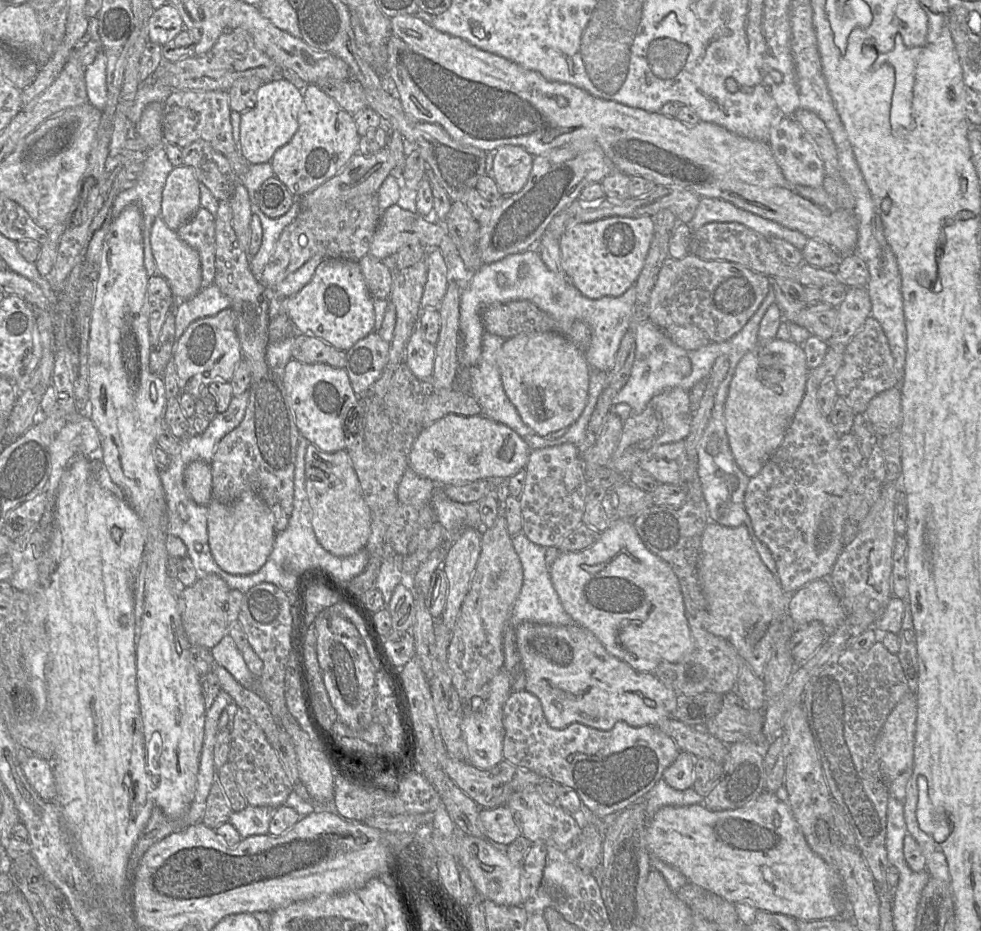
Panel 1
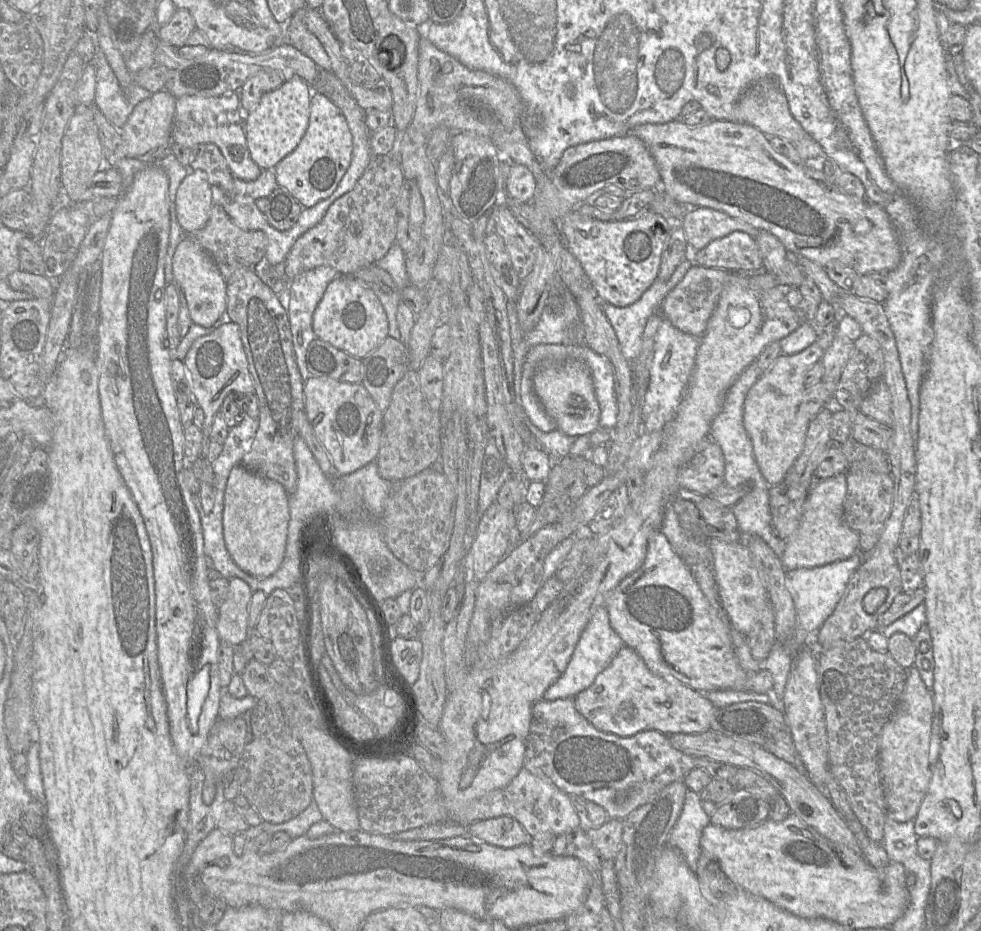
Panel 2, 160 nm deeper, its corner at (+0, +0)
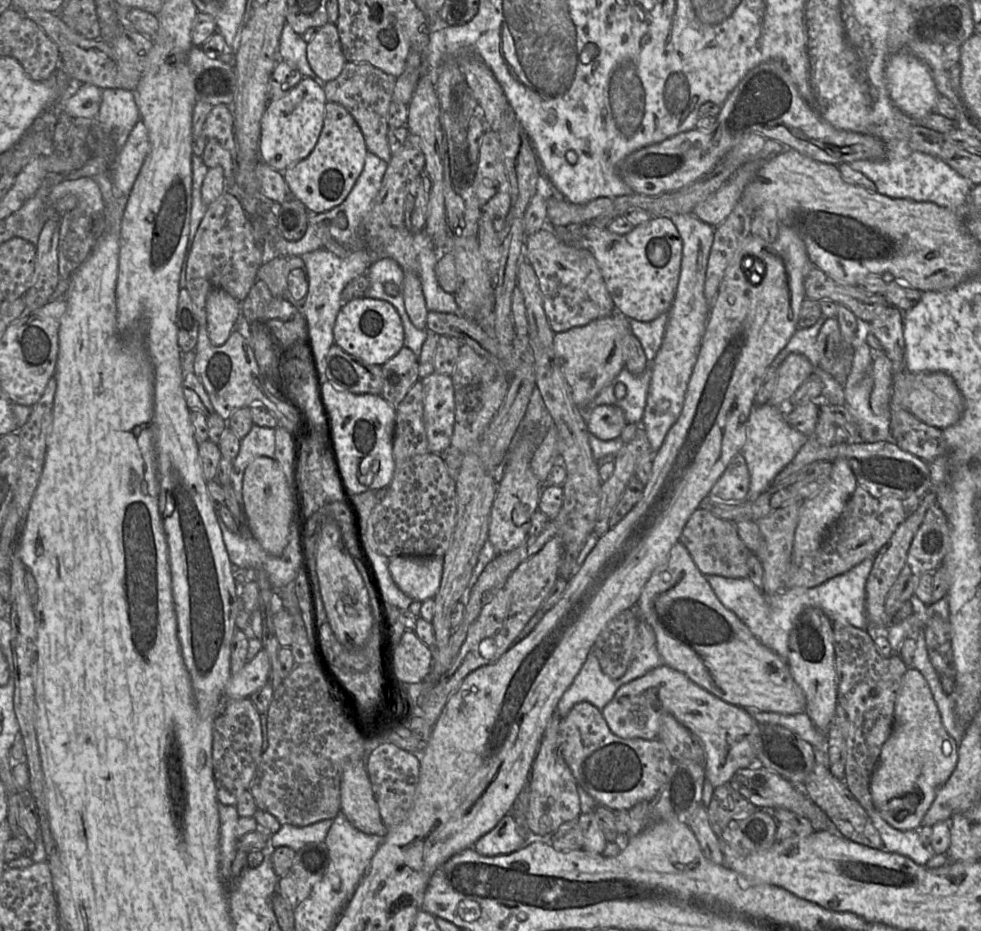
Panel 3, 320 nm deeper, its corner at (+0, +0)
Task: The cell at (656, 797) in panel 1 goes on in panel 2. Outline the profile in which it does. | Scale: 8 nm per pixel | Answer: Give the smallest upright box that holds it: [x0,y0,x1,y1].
[667,790,710,873]

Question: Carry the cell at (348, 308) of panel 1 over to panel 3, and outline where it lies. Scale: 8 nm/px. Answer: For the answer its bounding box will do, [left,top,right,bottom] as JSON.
[333,297,404,365]

